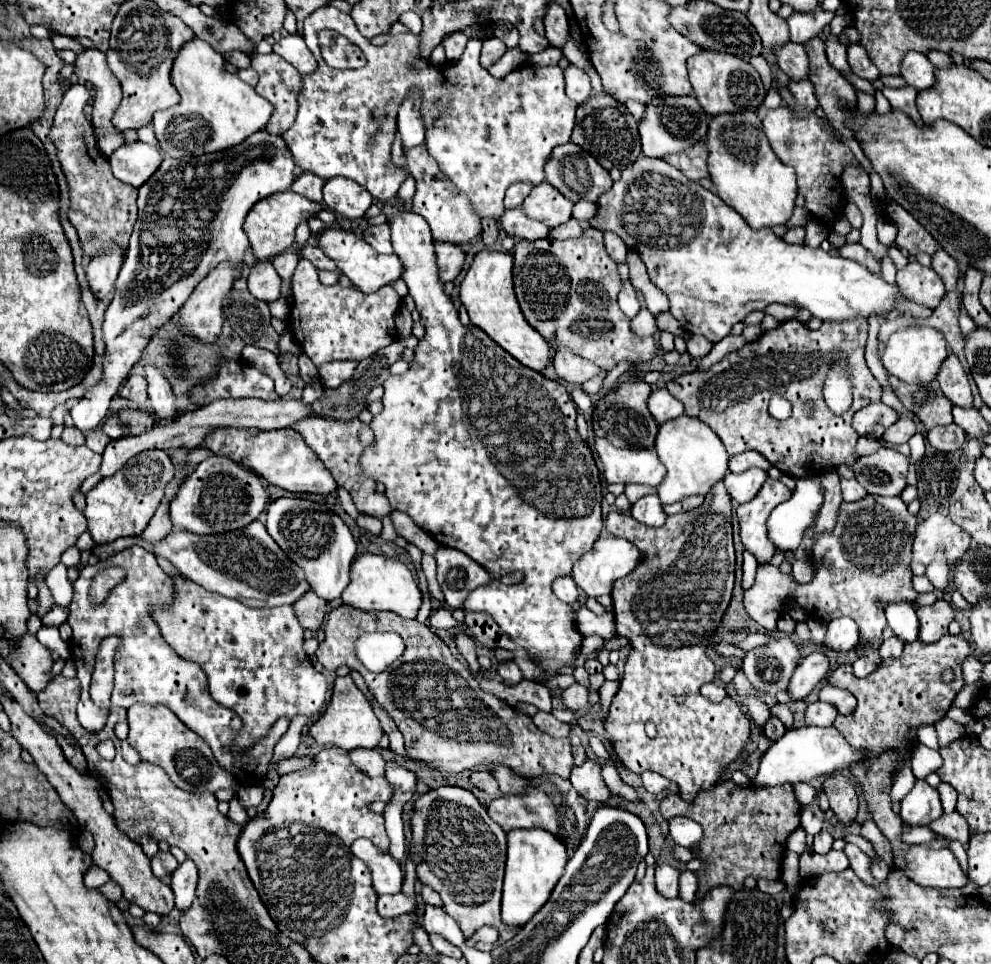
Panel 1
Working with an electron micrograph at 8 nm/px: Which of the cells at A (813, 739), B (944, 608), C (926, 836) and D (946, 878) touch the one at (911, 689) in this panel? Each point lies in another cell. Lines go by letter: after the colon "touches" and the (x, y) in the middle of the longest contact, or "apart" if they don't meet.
A: touches (850, 745)
B: touches (933, 641)
C: touches (900, 835)
D: touches (901, 855)

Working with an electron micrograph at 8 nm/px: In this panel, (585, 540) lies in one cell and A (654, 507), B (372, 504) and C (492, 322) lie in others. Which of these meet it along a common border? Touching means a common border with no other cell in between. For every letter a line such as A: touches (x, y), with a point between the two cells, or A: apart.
A: apart
B: touches (363, 471)
C: touches (505, 350)

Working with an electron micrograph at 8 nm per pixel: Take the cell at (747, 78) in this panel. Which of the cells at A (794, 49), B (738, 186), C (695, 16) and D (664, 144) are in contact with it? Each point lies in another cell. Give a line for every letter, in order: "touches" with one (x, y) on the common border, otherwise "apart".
A: apart
B: touches (733, 112)
C: touches (727, 52)
D: touches (700, 104)

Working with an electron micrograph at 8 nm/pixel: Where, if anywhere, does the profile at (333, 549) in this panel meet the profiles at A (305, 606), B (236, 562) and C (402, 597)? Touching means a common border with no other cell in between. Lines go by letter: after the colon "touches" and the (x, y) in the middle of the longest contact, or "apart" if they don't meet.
A: touches (318, 596)
B: touches (288, 556)
C: touches (349, 575)

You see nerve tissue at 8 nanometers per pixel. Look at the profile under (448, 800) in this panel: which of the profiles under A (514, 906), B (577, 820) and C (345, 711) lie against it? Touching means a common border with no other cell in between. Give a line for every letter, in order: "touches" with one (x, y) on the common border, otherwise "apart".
A: touches (502, 886)
B: touches (494, 820)
C: apart

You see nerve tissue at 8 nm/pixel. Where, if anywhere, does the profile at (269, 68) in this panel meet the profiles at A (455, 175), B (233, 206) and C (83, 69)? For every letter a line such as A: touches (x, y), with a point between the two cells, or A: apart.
A: touches (297, 105)
B: touches (271, 133)
C: apart

